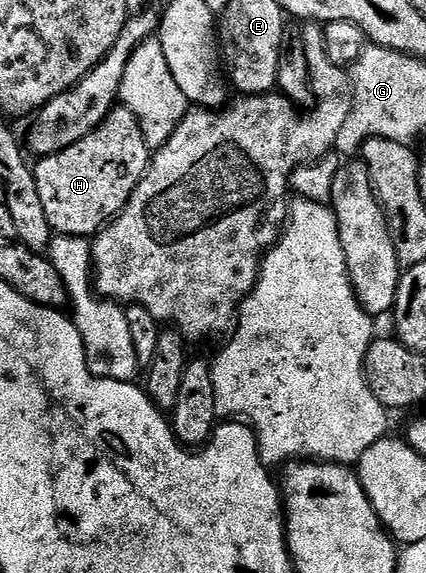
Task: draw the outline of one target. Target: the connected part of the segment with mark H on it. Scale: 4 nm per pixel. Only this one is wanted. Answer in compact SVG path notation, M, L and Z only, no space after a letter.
M119 104L107 113L107 119L89 136L77 140L77 144L69 144L69 148L61 152L40 157L36 161L39 163L34 163L33 173L37 193L41 195L41 208L45 208L45 220L49 220L52 231L56 235L68 234L74 238L86 239L98 234L106 223L127 207L127 201L147 171L151 156L152 151L145 144L141 124L137 124L137 116Z

